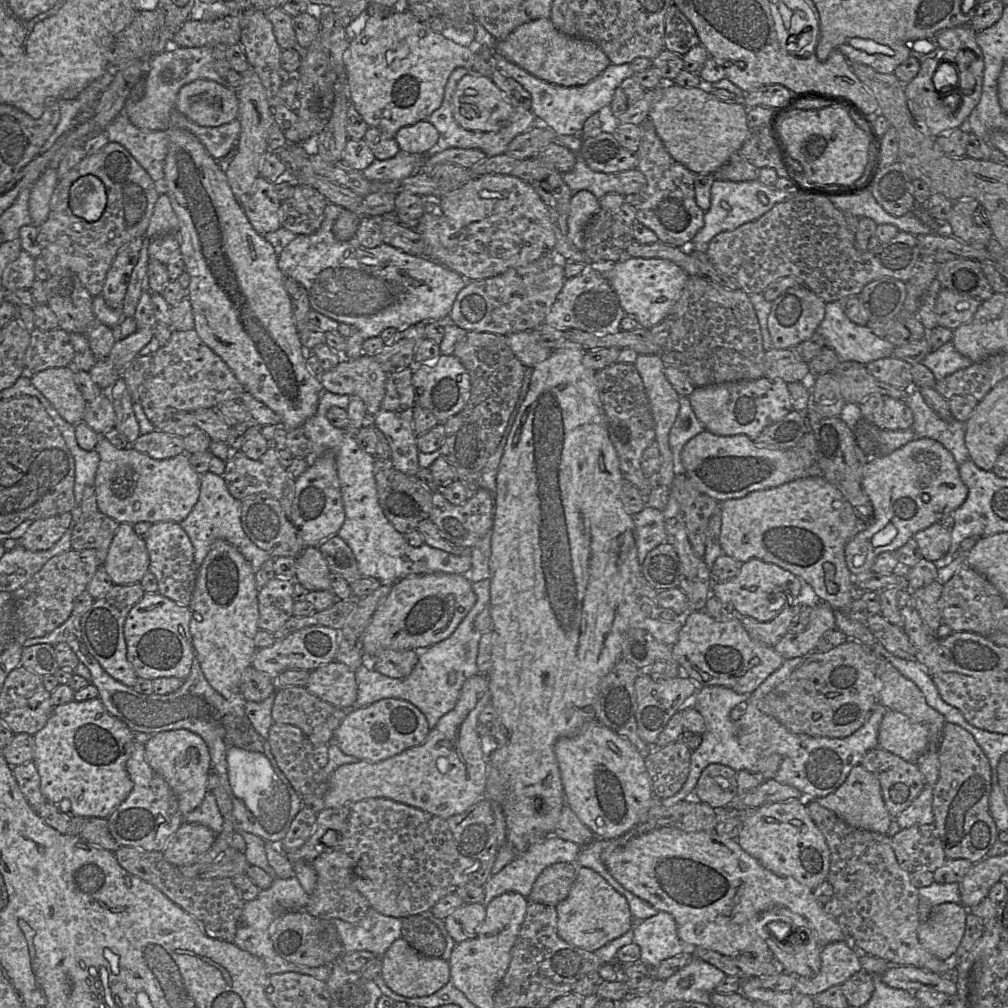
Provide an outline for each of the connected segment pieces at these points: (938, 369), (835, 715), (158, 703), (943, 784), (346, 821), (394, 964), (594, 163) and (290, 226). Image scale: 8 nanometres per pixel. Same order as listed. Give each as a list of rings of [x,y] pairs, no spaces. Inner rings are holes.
[[[949,341],[938,350],[932,351],[921,363],[933,373],[936,381],[939,381],[971,366],[973,361],[960,354],[952,341]]]
[[[848,639],[829,651],[812,651],[805,660],[759,703],[759,709],[776,718],[789,731],[815,737],[845,738],[855,733],[879,702],[882,681],[876,675],[875,655],[856,639]]]
[[[72,614],[62,625],[53,630],[50,634],[26,640],[21,646],[23,648],[37,644],[56,645],[58,643],[68,644],[77,655],[79,662],[83,663],[91,673],[90,683],[97,687],[98,698],[102,701],[106,710],[114,717],[121,720],[133,732],[142,732],[149,735],[156,733],[187,729],[199,735],[207,744],[212,760],[212,768],[219,775],[225,791],[230,788],[228,782],[227,752],[233,747],[248,751],[263,750],[269,757],[285,784],[288,780],[277,766],[268,740],[260,736],[252,726],[245,711],[247,701],[238,692],[230,698],[223,697],[208,682],[204,676],[199,661],[195,657],[191,671],[183,684],[176,691],[165,695],[155,693],[141,694],[133,687],[126,686],[111,677],[99,664],[99,662],[88,651],[81,634],[81,616]]]
[[[946,723],[938,745],[939,779],[933,787],[933,814],[945,856],[948,859],[966,859],[973,864],[985,858],[997,840],[998,830],[989,810],[991,793],[991,766],[974,737],[957,724]]]
[[[368,798],[339,808],[325,808],[317,813],[316,826],[309,839],[298,849],[284,853],[292,864],[299,860],[309,862],[317,873],[317,880],[325,888],[357,890],[367,899],[370,908],[395,918],[430,911],[440,899],[468,883],[469,874],[480,868],[478,860],[459,853],[445,819],[387,798]],[[329,829],[339,833],[337,845],[333,847],[321,842],[321,837]]]
[[[402,937],[395,940],[381,958],[381,976],[385,984],[401,996],[429,996],[450,981],[450,966],[447,960],[423,956]]]
[[[600,132],[592,137],[582,138],[579,154],[588,167],[595,172],[618,174],[636,169],[638,157],[625,149],[612,132]]]
[[[295,184],[292,196],[281,202],[282,226],[296,235],[315,233],[324,219],[328,201],[316,189]]]

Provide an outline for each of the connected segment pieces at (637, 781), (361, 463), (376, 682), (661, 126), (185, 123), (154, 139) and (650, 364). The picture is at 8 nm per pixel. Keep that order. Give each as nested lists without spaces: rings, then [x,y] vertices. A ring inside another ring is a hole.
[[[596,720],[587,724],[574,737],[560,737],[554,745],[560,770],[565,804],[599,839],[615,839],[647,819],[650,807],[657,799],[651,789],[651,780],[645,766],[645,758],[626,738],[613,732]]]
[[[324,390],[316,413],[305,421],[302,429],[312,443],[315,460],[325,452],[332,452],[335,456],[345,512],[345,520],[338,535],[352,550],[361,576],[373,577],[382,583],[395,583],[410,575],[418,574],[464,575],[471,567],[471,555],[457,556],[427,544],[419,547],[411,546],[385,516],[378,501],[374,476],[376,457],[364,452],[357,444],[355,436],[348,435],[344,429],[334,427],[327,418],[327,411],[332,406],[347,409],[350,401],[351,397],[348,395],[339,395]]]
[[[490,580],[474,582],[472,589],[477,597],[472,609],[448,638],[419,652],[418,661],[409,675],[391,678],[372,669],[364,660],[355,671],[357,698],[347,713],[381,699],[403,699],[415,705],[426,717],[429,729],[433,729],[439,719],[455,707],[466,680],[478,673],[476,659],[482,633],[475,629],[474,619],[485,607],[489,605],[490,608]]]
[[[674,83],[660,86],[661,97],[652,106],[649,120],[672,158],[695,174],[714,173],[728,163],[750,133],[745,105],[719,100],[710,93],[711,84],[693,88]]]
[[[176,108],[170,114],[170,127],[185,129],[194,134],[215,160],[223,159],[237,146],[241,131],[241,123],[237,119],[219,127],[203,127]]]
[[[122,111],[106,128],[109,142],[121,144],[149,174],[159,195],[167,195],[165,160],[168,153],[166,131],[138,128]]]
[[[639,354],[634,366],[642,379],[654,420],[655,441],[658,444],[661,454],[661,467],[658,471],[660,475],[660,485],[670,487],[675,474],[673,470],[673,456],[669,447],[669,432],[680,409],[680,396],[665,377],[664,368],[666,365],[661,360],[660,355]]]

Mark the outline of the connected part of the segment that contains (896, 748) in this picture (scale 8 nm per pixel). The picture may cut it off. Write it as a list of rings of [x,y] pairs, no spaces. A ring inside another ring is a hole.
[[[887,710],[879,728],[878,744],[906,761],[916,763],[931,748],[931,732],[906,715]]]

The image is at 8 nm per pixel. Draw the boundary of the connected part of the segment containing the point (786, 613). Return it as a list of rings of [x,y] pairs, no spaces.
[[[796,602],[785,607],[770,621],[758,621],[747,615],[738,615],[738,618],[753,640],[773,647],[788,632],[791,620],[801,612],[803,607],[802,603]]]

